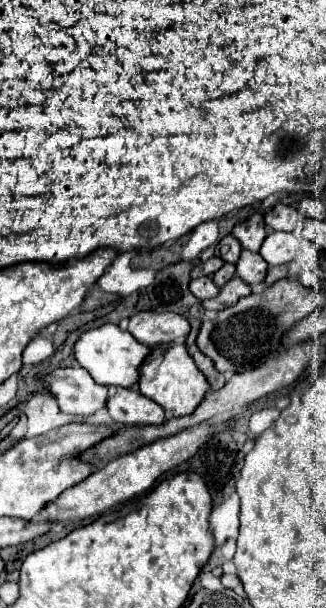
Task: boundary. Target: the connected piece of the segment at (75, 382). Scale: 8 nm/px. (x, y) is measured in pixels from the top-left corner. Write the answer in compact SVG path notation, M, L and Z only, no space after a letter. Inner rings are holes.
M80 366L56 370L46 376L44 384L56 396L60 410L72 416L92 416L108 402L110 388L96 384Z

